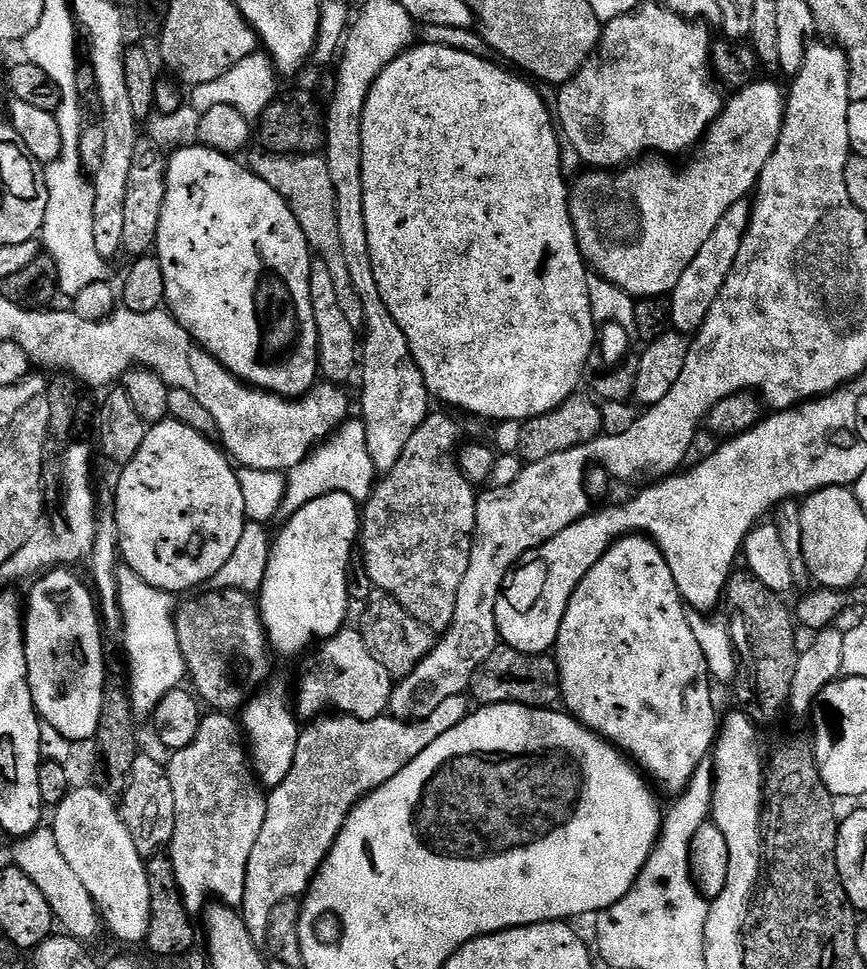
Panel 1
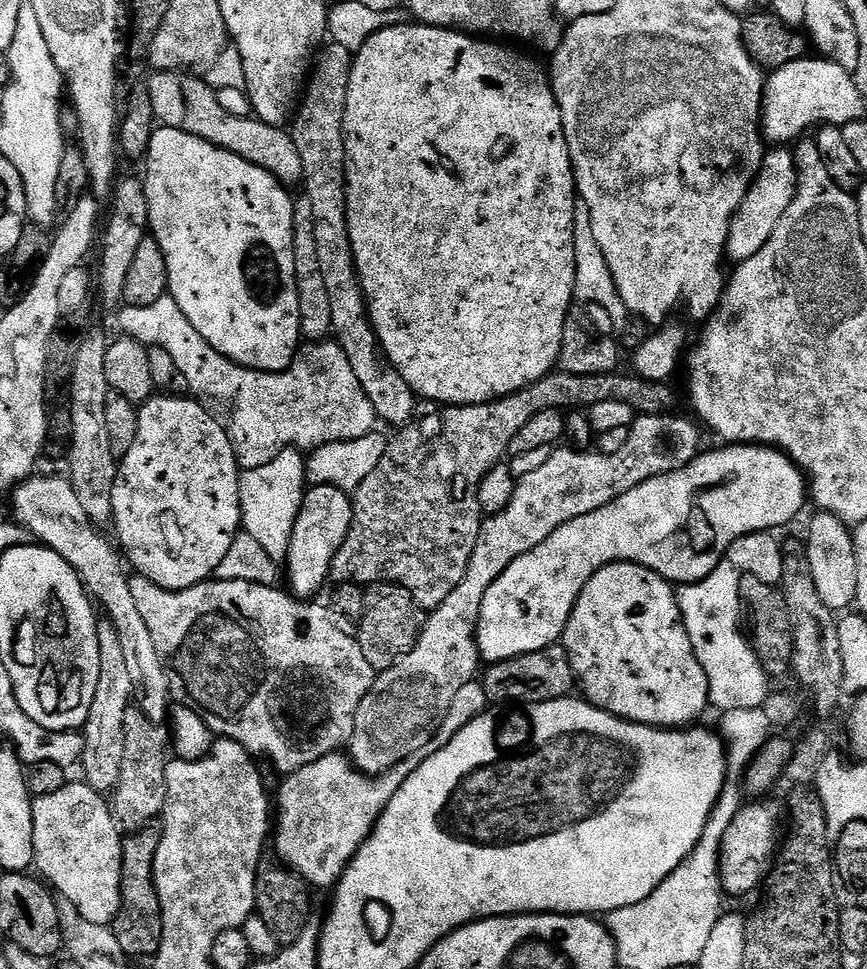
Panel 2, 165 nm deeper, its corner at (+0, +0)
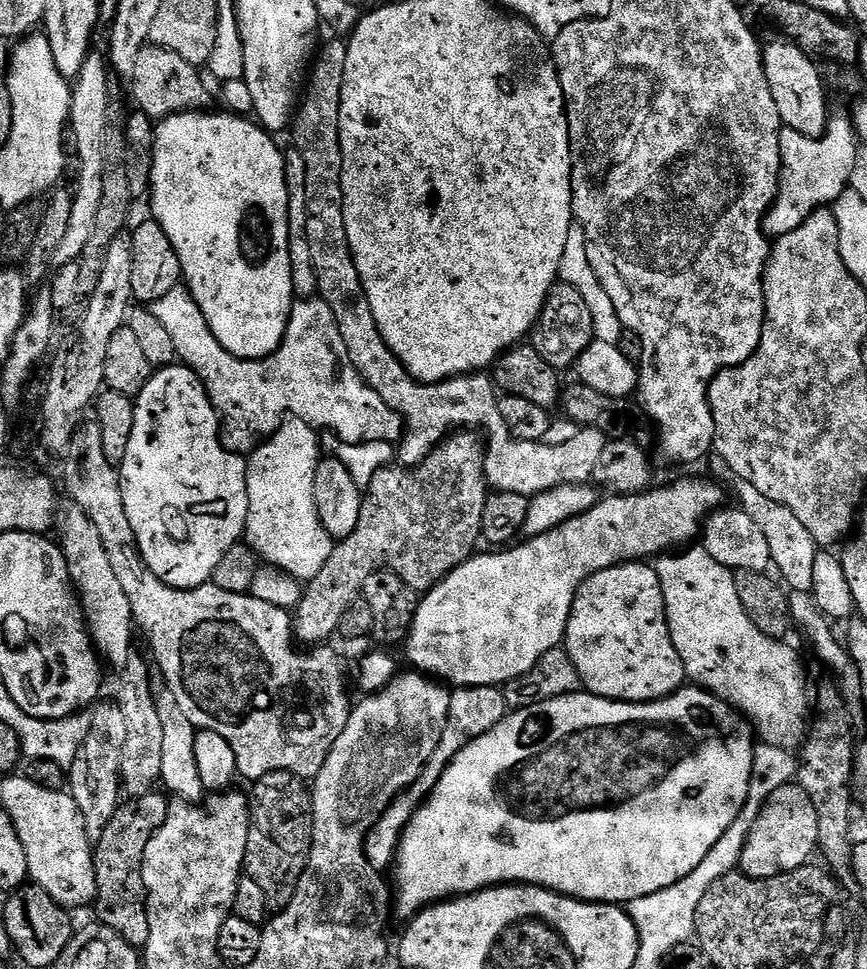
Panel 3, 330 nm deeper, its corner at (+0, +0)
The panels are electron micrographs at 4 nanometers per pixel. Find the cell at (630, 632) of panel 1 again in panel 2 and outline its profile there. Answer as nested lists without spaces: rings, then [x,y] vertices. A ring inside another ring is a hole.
[[[608,564],[604,568],[599,568],[590,578],[590,582],[586,582],[586,586],[582,590],[582,594],[578,594],[574,610],[570,614],[570,618],[564,627],[564,635],[562,637],[564,649],[568,651],[568,657],[572,663],[572,669],[576,675],[576,682],[583,699],[595,708],[606,710],[610,714],[614,714],[623,720],[629,720],[635,724],[645,724],[651,728],[687,728],[695,725],[696,720],[704,711],[709,711],[708,702],[708,683],[706,682],[706,670],[702,670],[702,666],[698,662],[698,658],[694,654],[694,646],[690,642],[690,634],[686,634],[686,626],[684,619],[680,613],[680,601],[677,593],[674,591],[673,585],[669,581],[663,580],[661,576],[654,570],[643,568],[637,564]]]

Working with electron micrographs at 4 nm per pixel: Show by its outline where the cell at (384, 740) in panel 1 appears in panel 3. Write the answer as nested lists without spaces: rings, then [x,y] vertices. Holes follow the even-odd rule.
[[[478,686],[477,688],[456,688],[450,698],[450,714],[446,718],[446,730],[442,730],[442,742],[438,742],[438,750],[430,758],[430,762],[424,764],[422,774],[413,782],[405,792],[393,800],[392,805],[378,818],[378,822],[370,830],[370,834],[364,843],[364,853],[370,862],[381,874],[387,873],[396,863],[396,852],[400,848],[400,840],[404,837],[404,831],[414,818],[414,814],[424,805],[429,794],[438,786],[442,774],[450,766],[453,758],[464,749],[474,738],[494,730],[498,722],[508,715],[510,709],[504,701],[504,693],[496,686]]]

